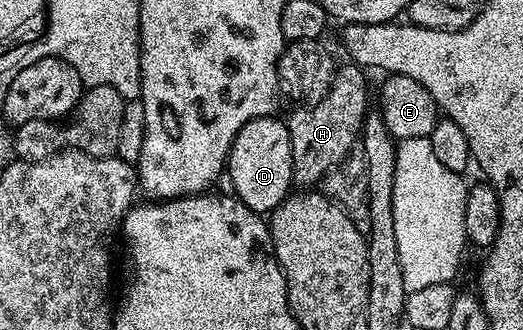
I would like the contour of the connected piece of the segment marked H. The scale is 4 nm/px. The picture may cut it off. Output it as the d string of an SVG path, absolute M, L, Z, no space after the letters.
M347 62L344 68L342 65L336 71L333 82L321 102L296 107L294 109L296 112L292 116L288 115L286 117L287 129L289 130L289 146L293 146L293 170L291 171L291 179L296 185L318 185L322 181L323 176L329 174L329 170L333 170L346 156L351 155L363 131L363 120L369 115L369 108L367 108L366 75L368 76L368 73L360 65L354 62Z

